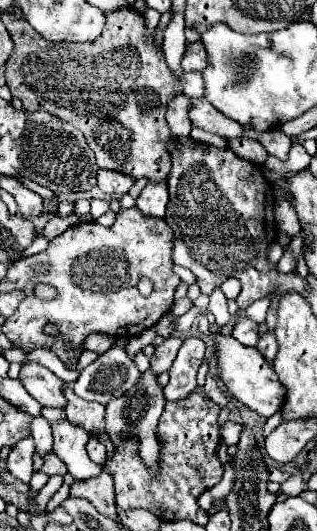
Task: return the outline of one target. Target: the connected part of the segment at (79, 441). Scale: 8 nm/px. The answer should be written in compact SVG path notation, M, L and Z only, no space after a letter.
M56 420L50 424L54 434L54 452L68 466L68 472L74 480L86 480L98 476L102 468L94 464L86 452L90 434L70 420Z

